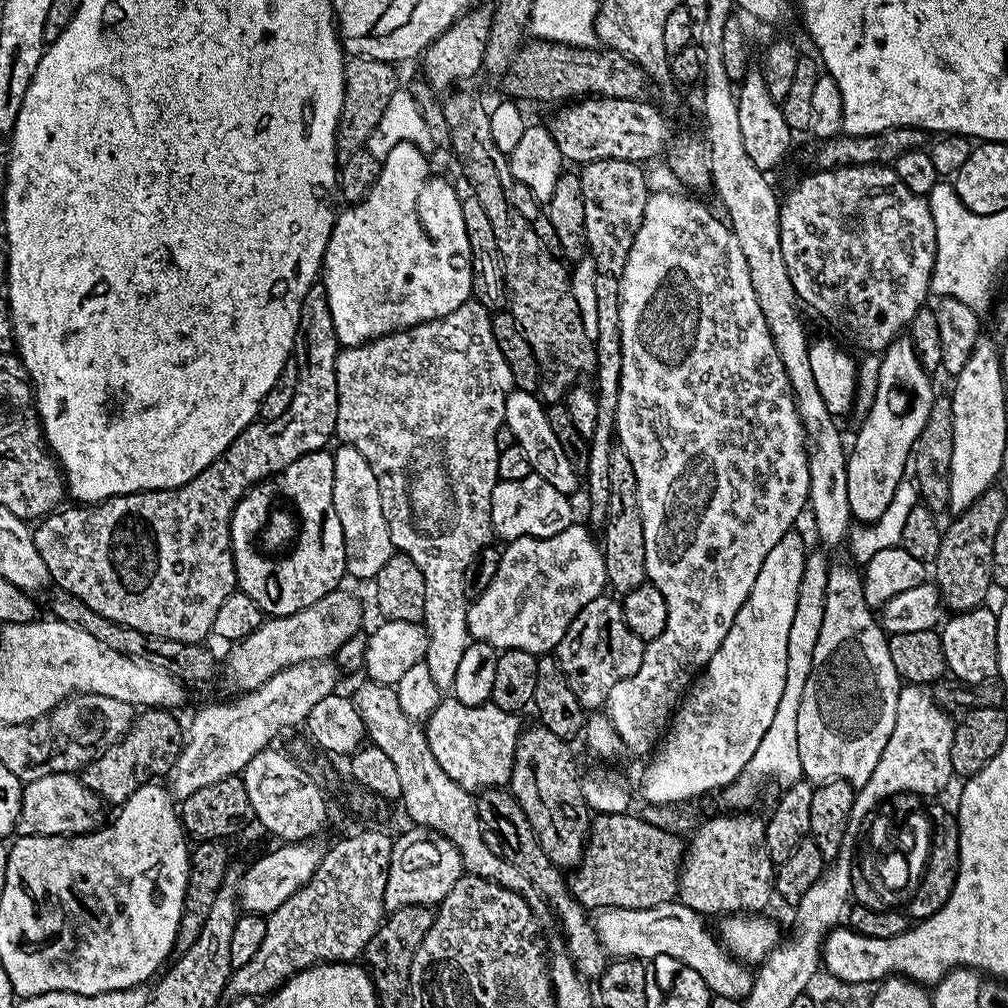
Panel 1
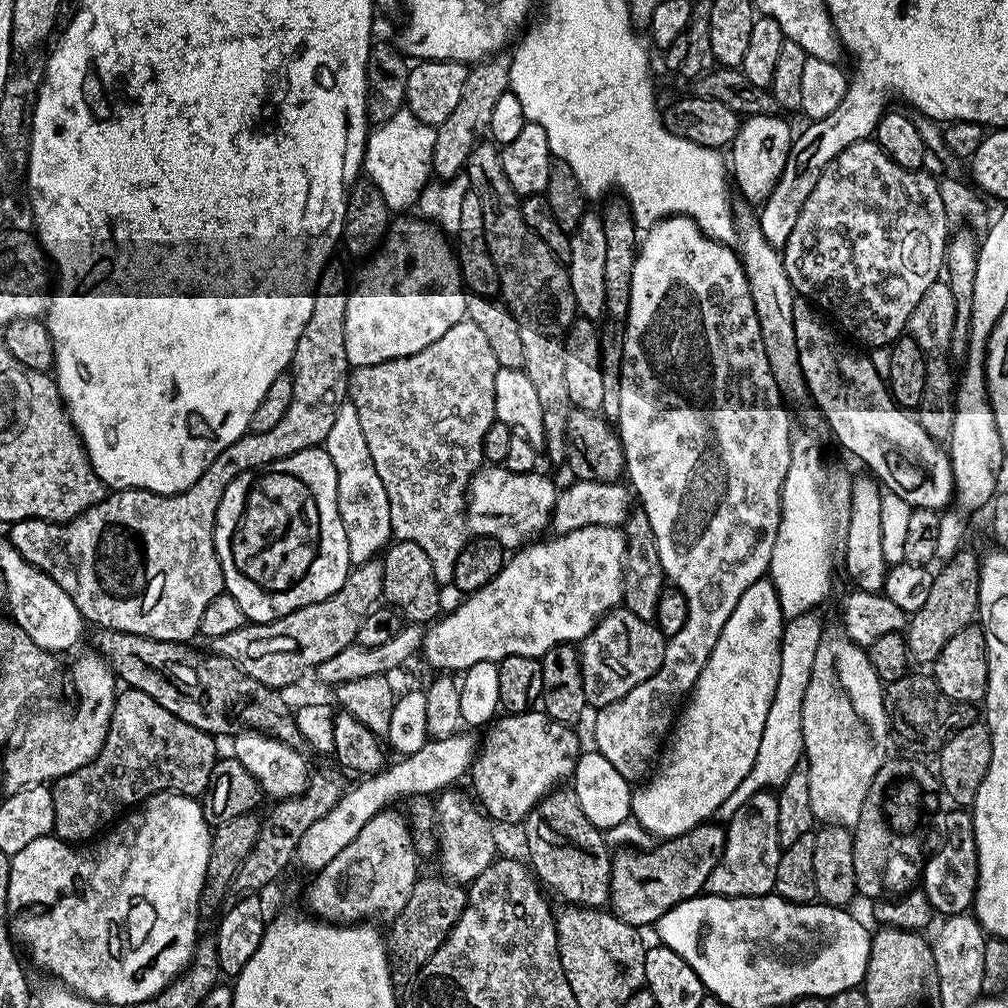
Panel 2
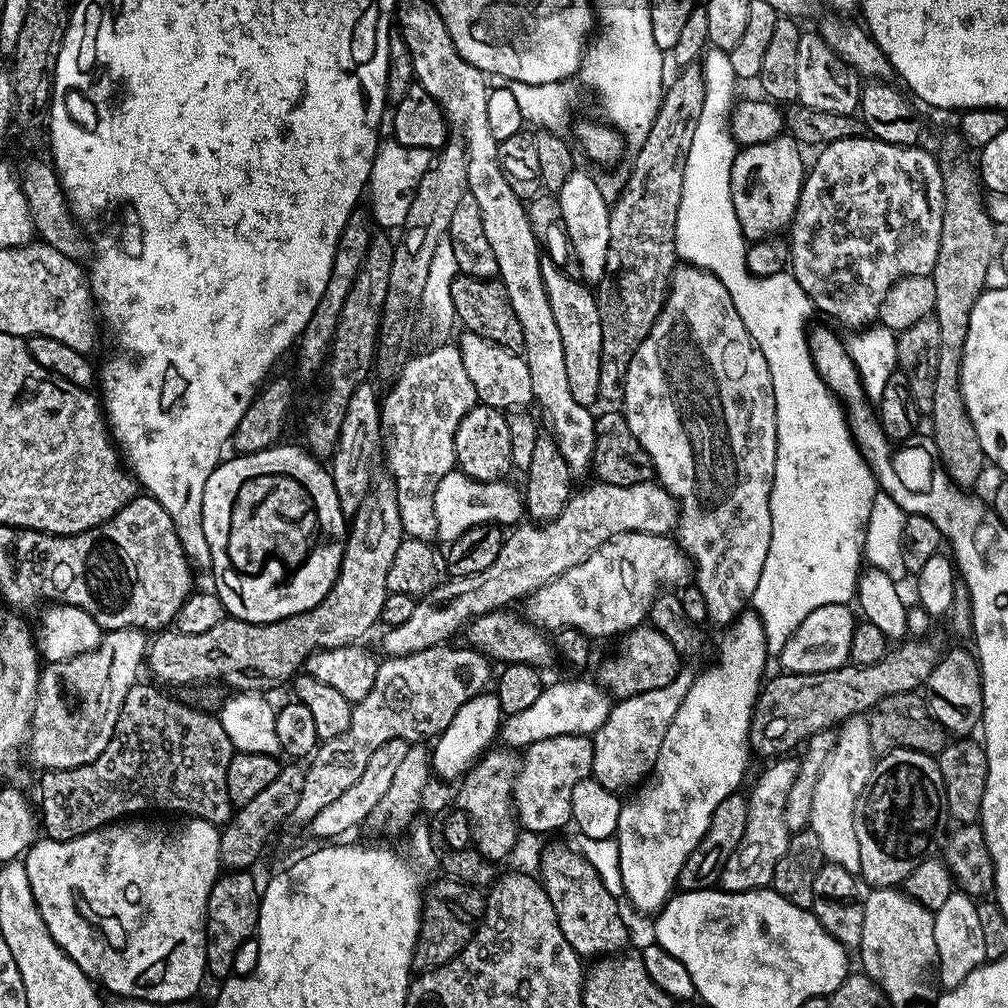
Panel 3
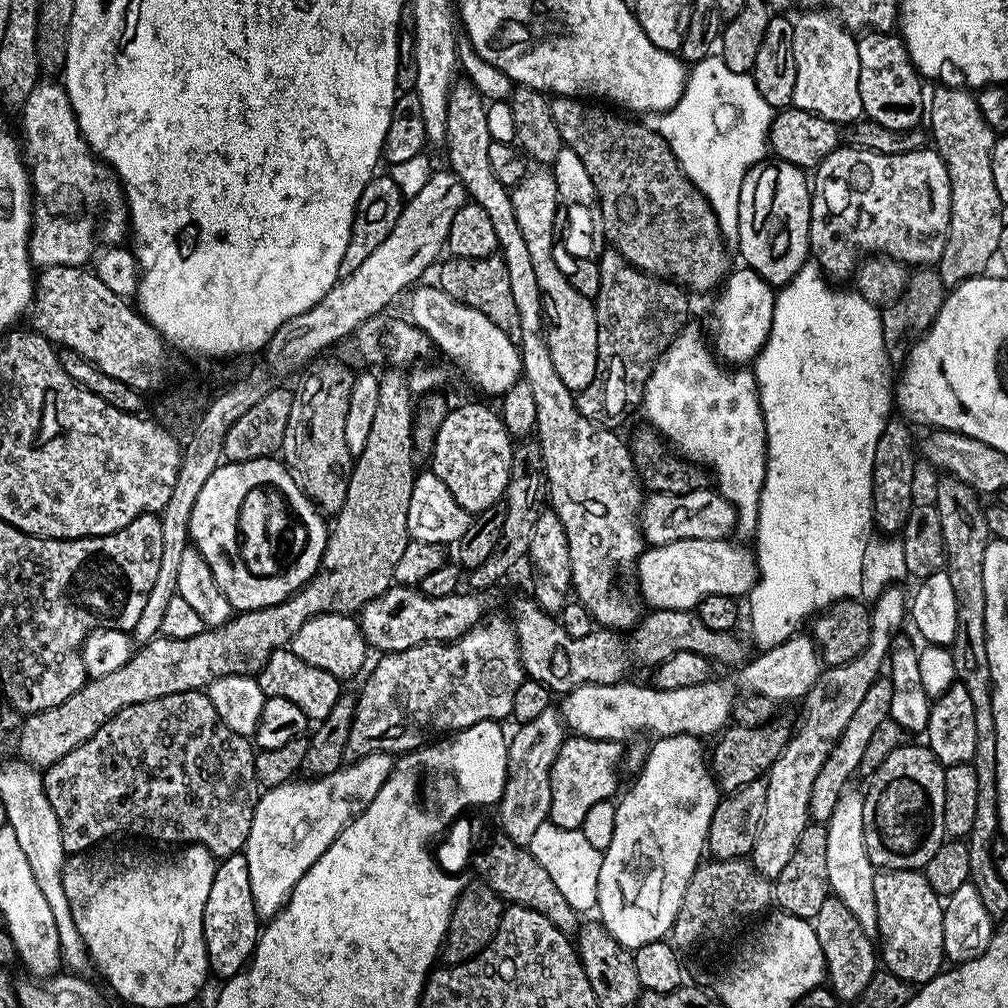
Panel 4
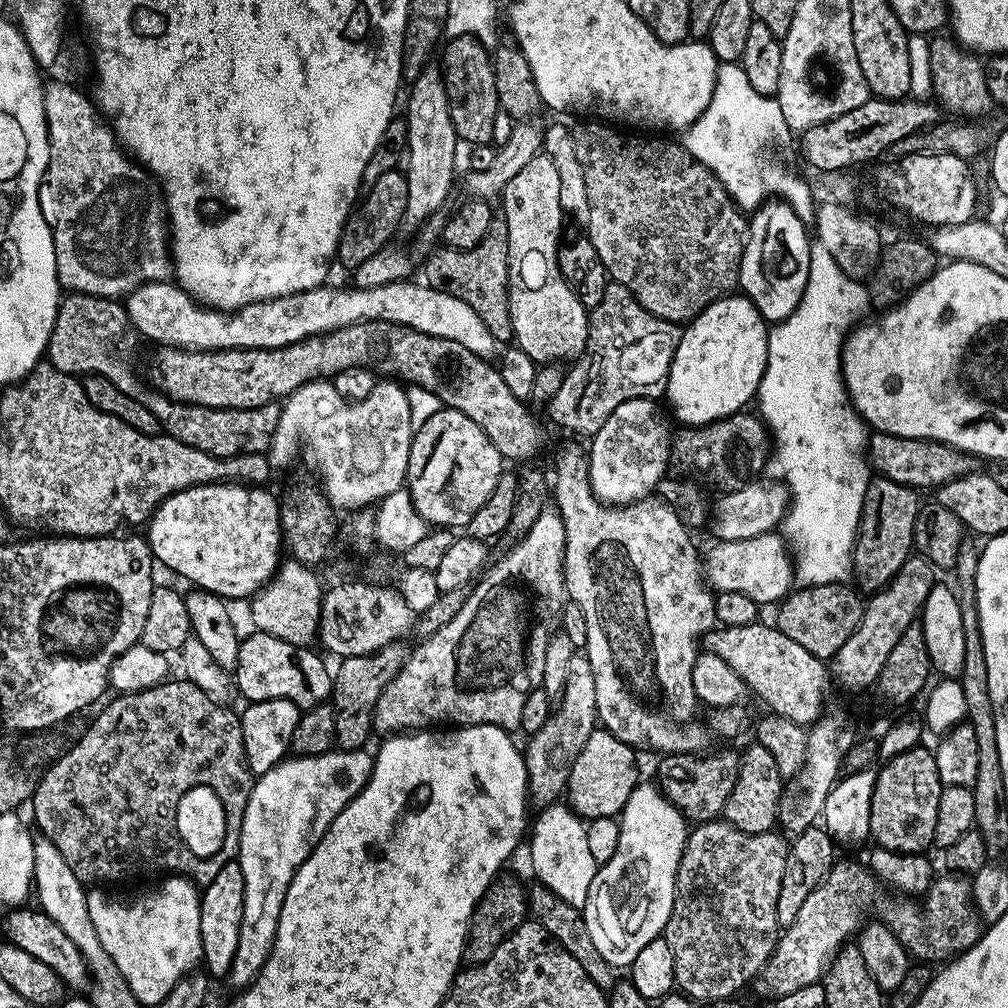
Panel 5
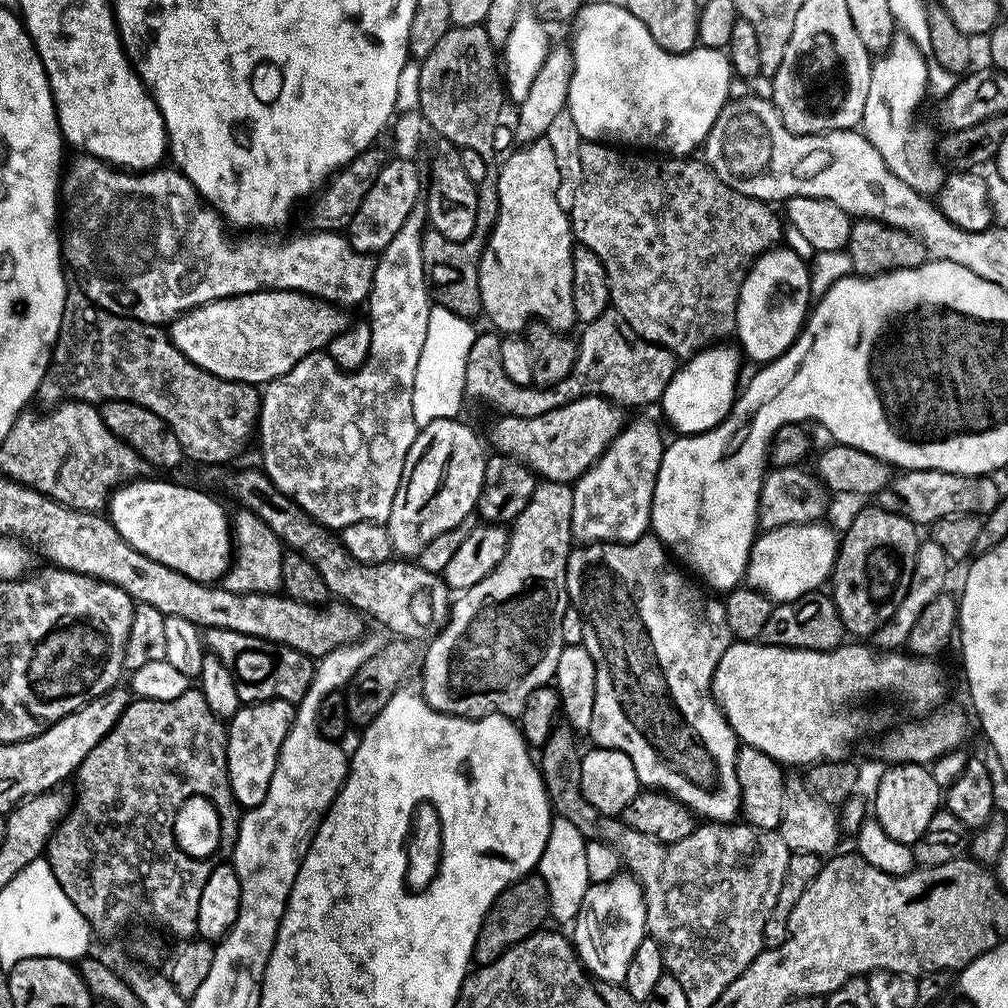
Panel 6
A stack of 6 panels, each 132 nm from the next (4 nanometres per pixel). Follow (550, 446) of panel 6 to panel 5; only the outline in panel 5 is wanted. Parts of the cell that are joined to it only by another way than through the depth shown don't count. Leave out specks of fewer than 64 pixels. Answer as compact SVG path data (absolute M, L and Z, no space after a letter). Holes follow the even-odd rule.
M366 320L358 324L351 324L345 328L340 328L337 332L330 332L323 336L311 336L309 340L303 340L298 344L291 344L285 348L223 348L217 352L194 352L190 348L169 348L165 347L164 352L156 360L156 369L152 372L151 383L155 385L159 391L163 392L165 396L169 396L178 404L185 406L195 406L198 408L257 408L263 404L271 404L273 402L283 401L285 396L288 396L294 390L298 390L298 386L302 386L311 380L323 380L325 378L334 378L342 370L350 370L351 368L371 368L380 374L387 374L392 378L399 378L401 381L407 382L409 385L425 388L435 394L445 408L453 408L460 410L466 414L471 421L476 422L482 428L490 442L494 444L501 452L505 461L511 460L528 460L524 462L532 462L536 455L540 452L540 447L544 444L544 432L540 429L540 424L534 417L528 413L529 405L525 401L514 398L514 394L510 394L506 382L502 382L502 374L499 367L493 366L492 368L485 357L474 354L470 350L466 350L466 346L462 346L453 340L447 340L441 336L431 336L425 332L419 332L413 328L406 328L403 324L391 324L390 322L382 322L381 320Z

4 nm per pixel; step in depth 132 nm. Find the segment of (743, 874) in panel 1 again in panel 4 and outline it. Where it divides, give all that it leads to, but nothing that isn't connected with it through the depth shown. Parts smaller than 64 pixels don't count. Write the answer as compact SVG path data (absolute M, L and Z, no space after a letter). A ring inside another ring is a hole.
M900 586L887 588L871 605L872 629L866 650L850 662L834 664L821 671L802 701L805 712L800 729L797 732L795 729L789 735L788 745L766 773L766 814L750 853L750 863L767 880L774 882L778 874L782 874L786 862L790 862L790 854L794 854L794 846L798 846L798 837L810 822L808 807L814 778L818 770L822 770L822 762L826 762L830 750L834 750L842 730L846 730L850 718L854 718L854 710L858 710L866 690L870 690L870 686L878 679L879 672L876 671L885 667L892 650L892 638L899 629L896 627L906 620L906 596L904 600L902 589Z

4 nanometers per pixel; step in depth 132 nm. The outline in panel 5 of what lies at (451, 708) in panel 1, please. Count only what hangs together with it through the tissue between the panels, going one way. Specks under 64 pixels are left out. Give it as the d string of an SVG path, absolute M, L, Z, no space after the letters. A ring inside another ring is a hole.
M603 730L592 732L570 770L566 804L572 812L588 822L607 816L619 817L638 783L635 755L632 745L614 738L614 734Z

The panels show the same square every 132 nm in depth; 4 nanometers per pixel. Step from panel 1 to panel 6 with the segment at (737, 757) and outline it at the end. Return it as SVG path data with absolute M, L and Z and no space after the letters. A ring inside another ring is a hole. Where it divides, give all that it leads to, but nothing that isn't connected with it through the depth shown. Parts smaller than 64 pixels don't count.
M617 874L606 882L591 883L585 892L579 916L574 921L576 929L570 932L580 963L596 980L623 984L626 970L634 950L646 939L646 902L640 883L631 874Z

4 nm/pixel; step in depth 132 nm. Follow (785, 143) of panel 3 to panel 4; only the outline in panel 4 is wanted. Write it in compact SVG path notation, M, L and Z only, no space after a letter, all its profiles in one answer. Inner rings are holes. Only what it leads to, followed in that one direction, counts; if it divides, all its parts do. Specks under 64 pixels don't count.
M765 158L745 174L738 202L736 244L741 258L753 269L733 267L719 289L714 352L721 361L744 366L755 361L764 348L776 305L776 292L768 284L783 286L790 283L809 259L811 209L810 180L805 169L785 160Z

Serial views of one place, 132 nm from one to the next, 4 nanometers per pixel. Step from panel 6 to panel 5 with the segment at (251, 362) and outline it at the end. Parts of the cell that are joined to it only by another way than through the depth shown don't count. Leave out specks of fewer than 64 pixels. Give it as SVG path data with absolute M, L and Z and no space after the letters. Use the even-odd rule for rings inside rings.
M152 280L128 293L126 307L131 327L143 339L145 336L159 346L190 348L194 352L217 352L223 348L285 348L309 340L311 336L337 332L351 324L381 320L453 340L485 358L497 355L494 334L486 330L482 318L478 318L466 302L434 290L424 282L408 283L395 280L393 284L373 288L349 286L337 292L331 292L328 286L321 286L282 298L263 300L231 313L201 304L175 283Z

